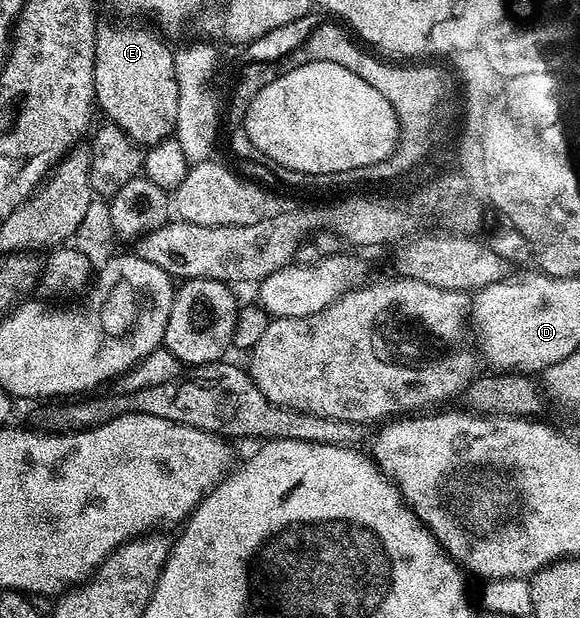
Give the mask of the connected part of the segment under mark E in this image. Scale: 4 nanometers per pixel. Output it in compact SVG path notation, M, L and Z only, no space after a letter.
M115 20L108 26L100 25L95 31L95 63L93 84L95 106L103 109L110 125L128 135L140 148L150 148L164 141L174 131L177 116L177 80L175 79L175 56L172 47L165 46L158 33L150 34L143 26L126 26L126 21Z

